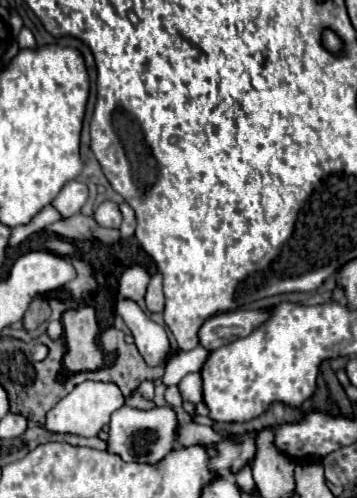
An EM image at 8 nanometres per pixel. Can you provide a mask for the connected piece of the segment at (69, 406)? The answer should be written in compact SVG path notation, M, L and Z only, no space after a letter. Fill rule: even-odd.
M84 381L74 387L58 405L46 415L46 429L52 433L72 433L80 437L96 437L104 425L108 425L112 411L124 405L124 397L114 383Z

